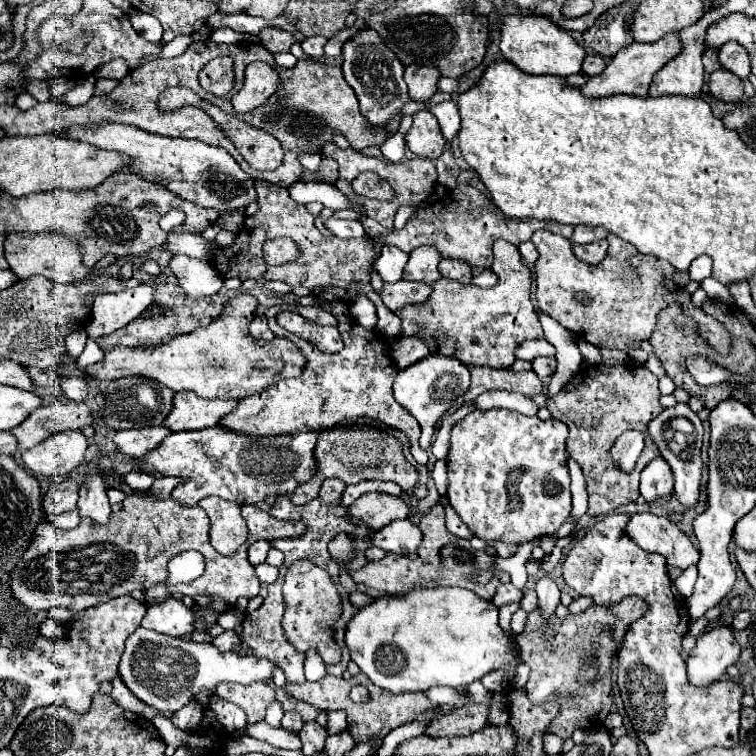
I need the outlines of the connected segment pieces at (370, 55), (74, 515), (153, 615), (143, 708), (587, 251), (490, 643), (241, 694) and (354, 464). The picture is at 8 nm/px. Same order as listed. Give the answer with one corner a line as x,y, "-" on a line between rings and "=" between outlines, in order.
370,29
356,31
342,47
342,75
346,83
354,89
358,101
360,101
360,111
366,117
366,121
372,125
372,131
384,129
388,121
400,113
400,109
412,101
408,95
408,87
404,83
404,65
396,59
396,55
382,43
380,35
=
78,509
70,511
70,513
64,513
64,515
58,515
58,517
50,517
50,521
60,527
60,529
72,529
80,523
80,515
78,515
=
174,597
166,599
162,605
150,605
142,627
170,637
184,637
196,631
192,611
=
116,677
114,681
112,681
112,699
122,707
122,709
128,709
128,711
132,711
132,713
138,713
138,715
142,715
144,719
154,719
154,717
158,717
158,711
156,709
152,709
152,707
148,707
146,703
142,703
138,697
134,697
130,691
128,691
128,687
=
602,239
602,241
588,243
588,245
576,245
576,243
572,243
572,251
574,251
574,255
576,255
580,261
590,263
590,265
598,265
598,263
606,257
608,241
=
414,587
408,595
378,597
376,603
362,607
356,617
352,617
344,639
352,661
360,667
360,671
366,673
374,685
392,693
428,691
436,685
460,689
482,679
490,671
512,671
518,665
516,639
498,625
498,607
492,601
480,599
476,593
460,587
=
220,683
216,687
216,695
224,701
242,707
244,713
248,715
250,725
264,721
266,709
274,703
274,689
268,687
266,683
250,683
250,685
=
324,431
320,435
320,439
318,439
314,455
316,455
316,461
318,461
318,471
316,471
314,479
300,485
292,495
288,495
290,501
296,503
296,505
304,505
304,503
312,501
314,497
318,497
320,485
328,477
340,479
340,481
344,481
348,485
368,481
368,479
394,481
404,491
414,489
414,485
418,483
418,471
404,457
400,441
396,437
392,437
392,435
388,435
386,431
372,431
372,437
342,437
336,431

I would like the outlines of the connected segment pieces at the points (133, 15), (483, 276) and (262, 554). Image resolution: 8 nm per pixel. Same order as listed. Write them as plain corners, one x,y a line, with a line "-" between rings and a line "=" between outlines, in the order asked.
130,11
130,23
136,27
136,31
146,37
148,41
158,43
162,39
162,25
148,13
142,11
=
484,269
482,273
474,275
470,283
472,283
472,285
478,285
478,287
492,287
492,285
496,283
496,279
498,279
498,277
496,277
490,269
=
256,541
248,547
248,559
252,565
260,565
264,563
266,555
268,555
268,549
270,549
270,541

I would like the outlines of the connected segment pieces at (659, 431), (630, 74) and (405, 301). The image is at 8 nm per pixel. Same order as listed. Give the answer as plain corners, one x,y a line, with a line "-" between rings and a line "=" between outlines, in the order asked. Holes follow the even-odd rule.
678,403
672,409
664,409
650,425
648,431
654,439
654,443
658,445
660,455
670,463
672,473
674,473
674,495
678,499
680,505
684,505
684,509
694,509
700,497
700,479
702,479
702,457
700,457
700,449
702,449
702,435
704,435
704,427
702,421
698,417
698,413
694,413
688,405
-
676,419
688,419
692,423
692,431
682,431
676,427
=
678,31
664,35
664,39
660,39
656,43
636,43
634,41
630,47
624,47
622,51
618,51
618,55
612,57
612,61
600,75
590,77
590,81
586,85
582,85
580,89
588,97
610,97
610,95
618,95
618,93
646,97
656,71
660,71
660,67
664,67
670,59
680,55
680,51
682,51
682,43
680,43
=
402,279
398,283
384,283
384,291
380,297
390,311
398,311
406,305
416,305
426,301
430,293
432,293
432,285

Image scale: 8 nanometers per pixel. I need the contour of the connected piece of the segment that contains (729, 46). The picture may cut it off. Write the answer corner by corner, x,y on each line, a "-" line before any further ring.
728,41
726,45
722,45
718,49
718,61
720,61
720,67
722,69
738,75
740,79
746,79
750,75
748,53
736,41

